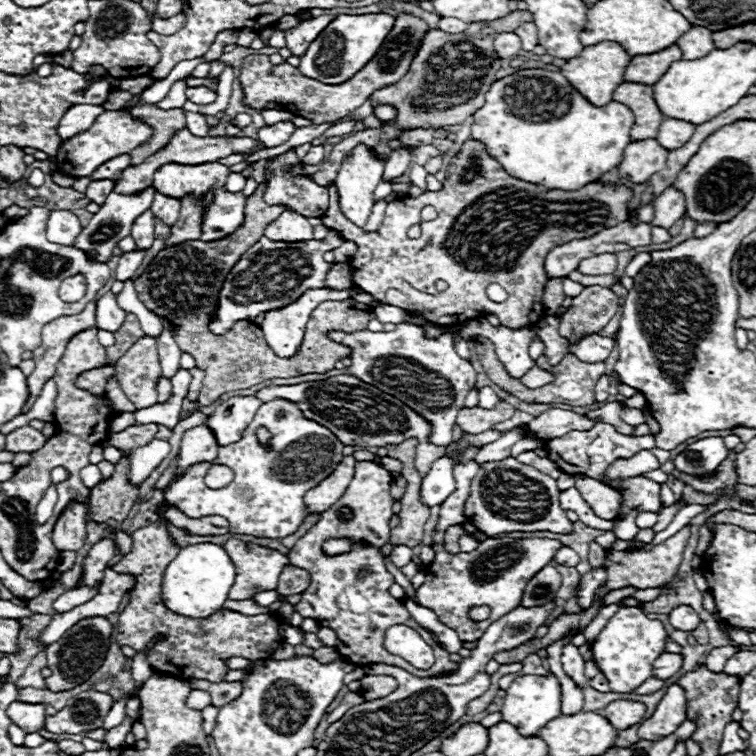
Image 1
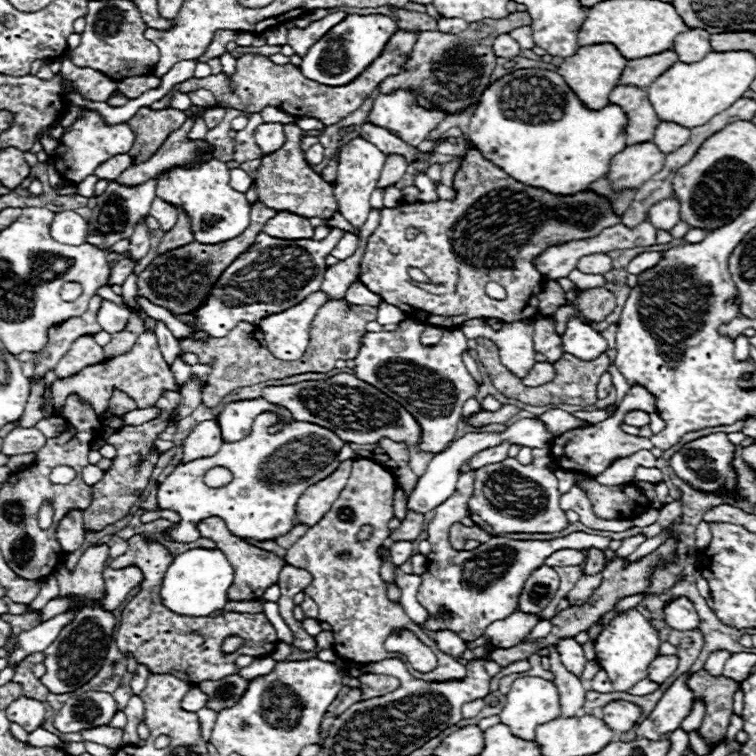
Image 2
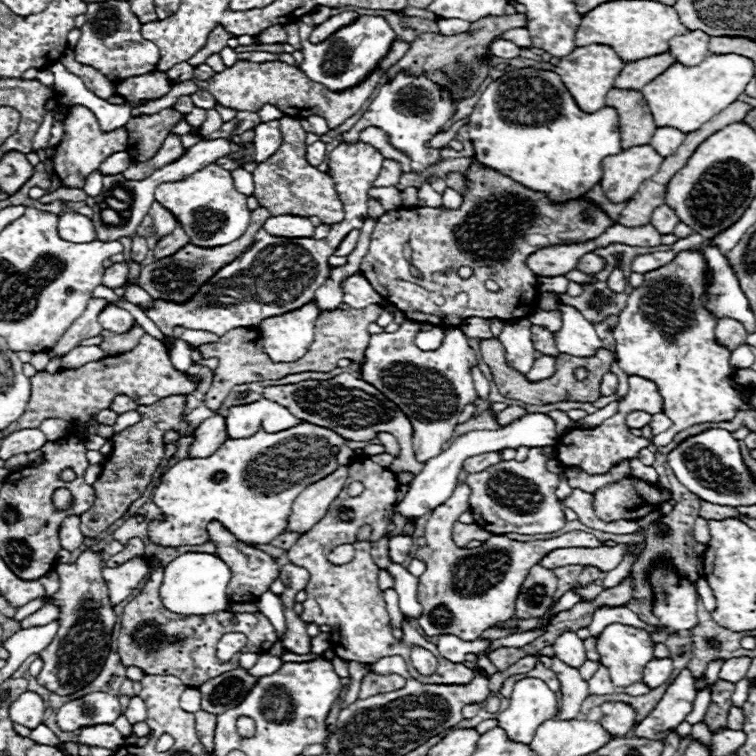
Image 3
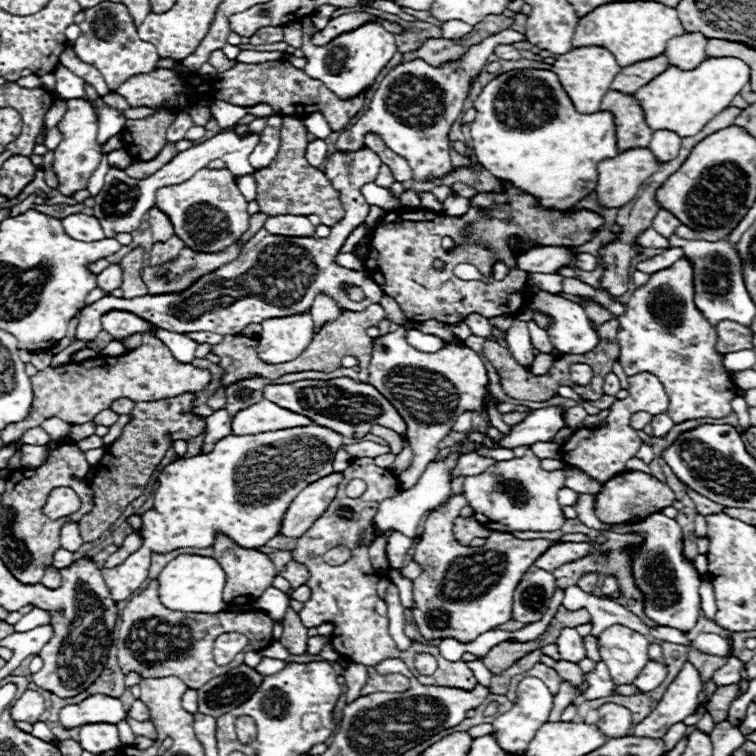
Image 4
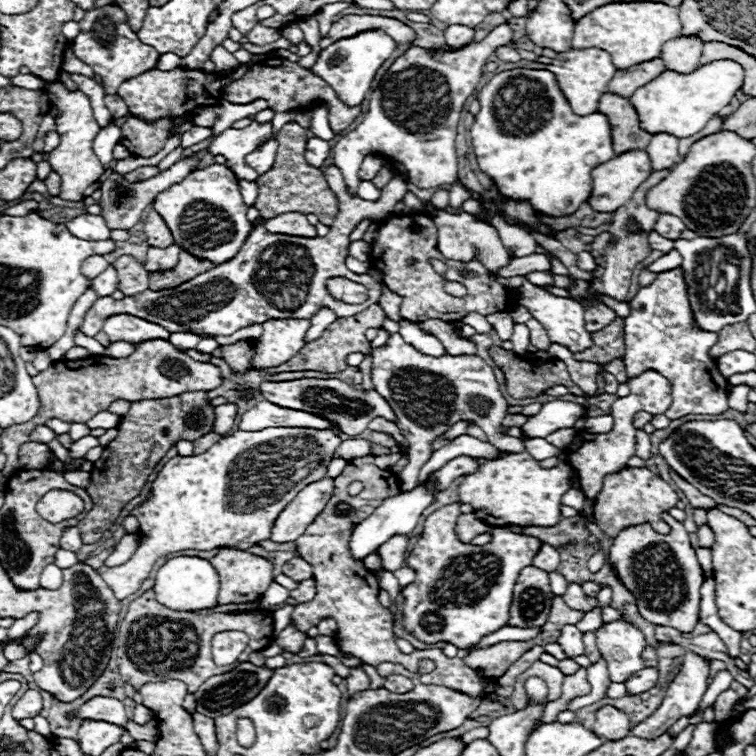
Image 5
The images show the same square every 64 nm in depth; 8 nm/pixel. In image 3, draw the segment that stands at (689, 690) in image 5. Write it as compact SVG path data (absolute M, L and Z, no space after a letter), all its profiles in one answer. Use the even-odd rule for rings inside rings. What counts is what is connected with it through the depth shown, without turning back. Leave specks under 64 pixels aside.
M684 668L678 678L668 686L662 700L656 708L644 718L640 724L634 726L634 736L638 738L664 738L668 730L674 730L686 716L692 712L692 704L696 698L696 678L688 668Z

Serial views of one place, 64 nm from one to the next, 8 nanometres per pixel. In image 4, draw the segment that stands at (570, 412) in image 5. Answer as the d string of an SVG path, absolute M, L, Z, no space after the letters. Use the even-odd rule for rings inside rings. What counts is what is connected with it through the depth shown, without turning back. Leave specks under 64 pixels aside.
M548 406L530 412L524 422L514 426L514 432L504 438L502 446L530 446L534 442L550 442L560 428L568 426L564 410L560 406Z

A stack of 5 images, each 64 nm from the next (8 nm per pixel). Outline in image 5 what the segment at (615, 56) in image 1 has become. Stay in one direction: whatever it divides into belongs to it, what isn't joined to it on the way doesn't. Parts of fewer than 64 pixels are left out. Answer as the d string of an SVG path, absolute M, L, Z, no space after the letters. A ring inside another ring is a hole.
M598 48L560 52L556 58L552 58L550 64L546 64L546 70L554 74L556 84L560 86L562 94L568 98L568 104L572 106L572 112L580 116L598 110L598 100L606 92L606 86L612 80L612 76L616 74L616 66L612 64L610 54Z

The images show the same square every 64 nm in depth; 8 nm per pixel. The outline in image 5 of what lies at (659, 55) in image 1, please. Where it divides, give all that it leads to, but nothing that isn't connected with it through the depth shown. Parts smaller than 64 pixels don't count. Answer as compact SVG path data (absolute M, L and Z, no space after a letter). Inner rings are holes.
M660 58L636 64L636 66L626 68L626 70L618 70L614 74L614 78L608 82L606 90L612 94L620 94L622 98L630 98L638 88L646 86L650 80L654 80L664 70L666 68L664 68L664 62Z

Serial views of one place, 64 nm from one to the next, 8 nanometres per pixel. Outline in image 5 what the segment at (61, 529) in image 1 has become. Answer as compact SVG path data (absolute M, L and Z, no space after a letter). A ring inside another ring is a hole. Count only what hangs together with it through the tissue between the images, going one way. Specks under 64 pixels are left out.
M76 526L64 530L64 534L62 534L62 538L60 538L60 546L62 546L64 550L72 550L72 552L78 552L78 550L80 550L82 540L80 540L80 532L78 532Z

